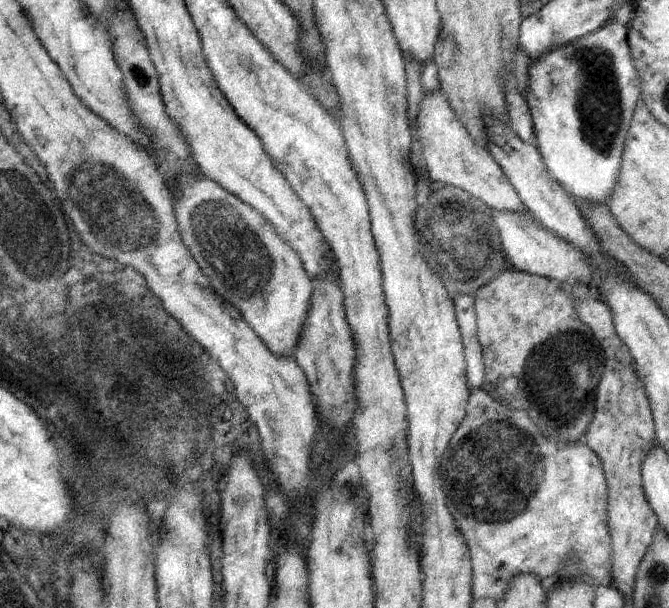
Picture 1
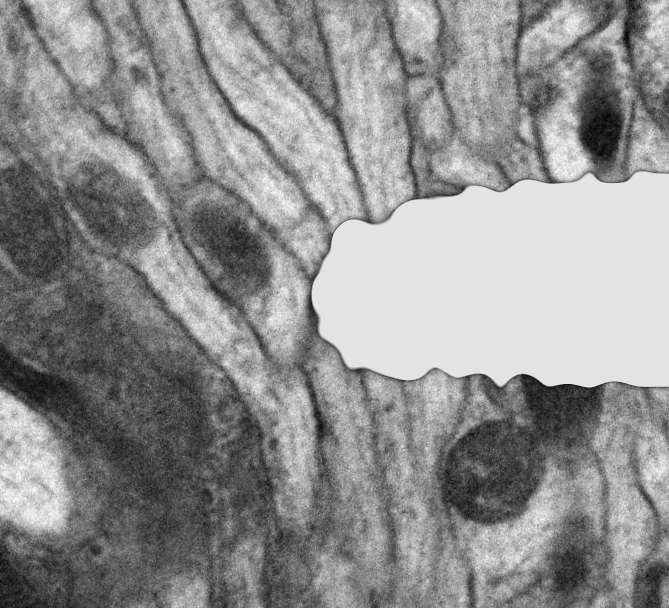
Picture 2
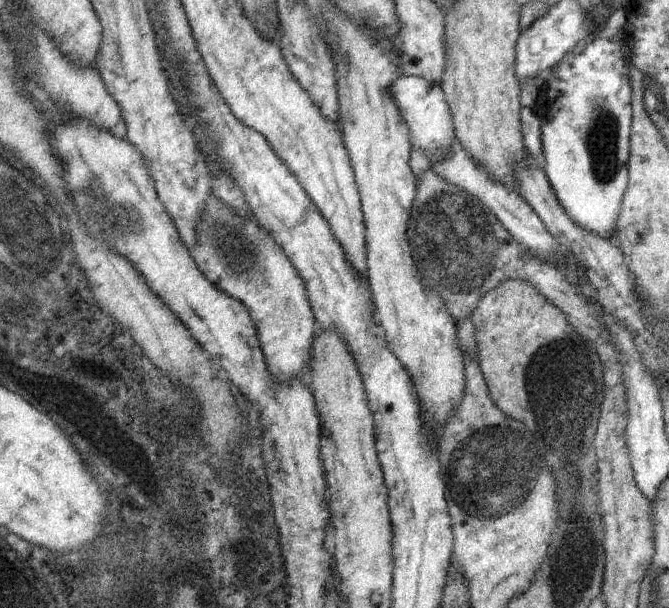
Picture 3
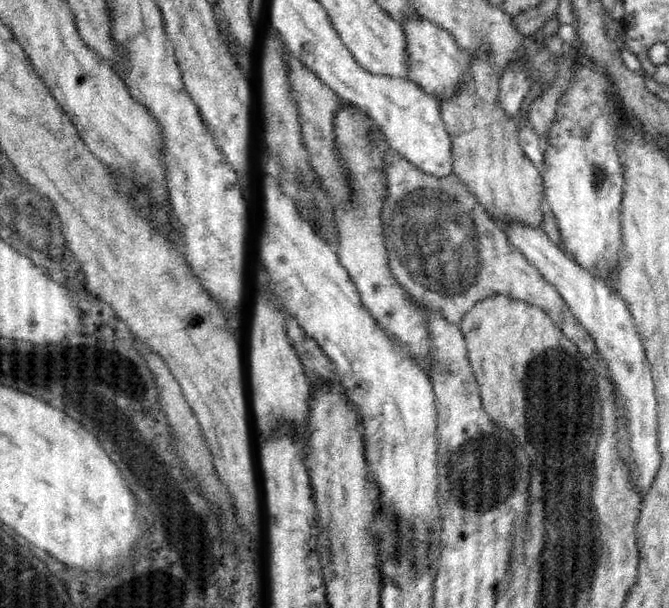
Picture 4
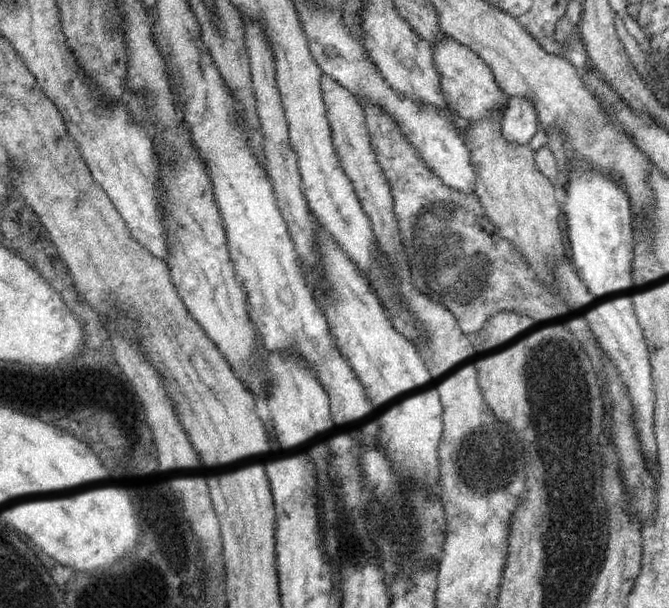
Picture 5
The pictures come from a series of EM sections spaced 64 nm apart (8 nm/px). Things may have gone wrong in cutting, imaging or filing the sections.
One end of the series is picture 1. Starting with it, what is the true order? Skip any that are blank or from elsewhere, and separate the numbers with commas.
1, 2, 3, 4, 5

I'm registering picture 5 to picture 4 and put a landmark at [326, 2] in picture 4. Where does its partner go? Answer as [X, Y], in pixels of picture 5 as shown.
[349, 7]

